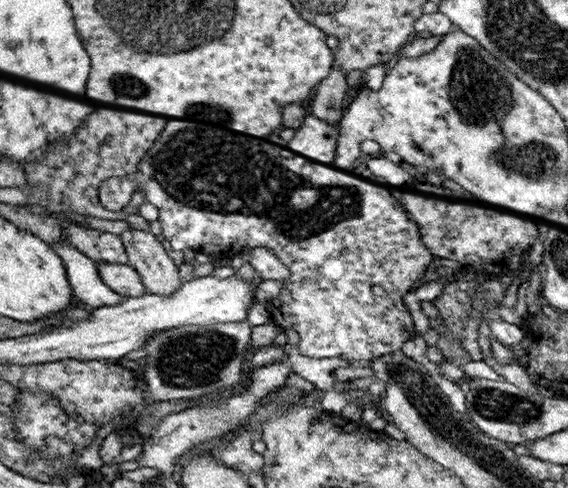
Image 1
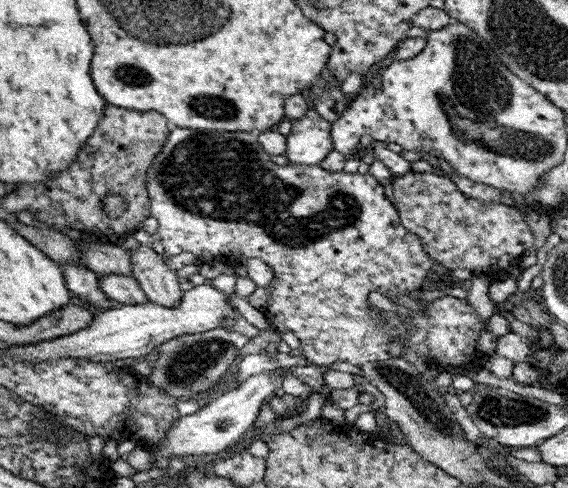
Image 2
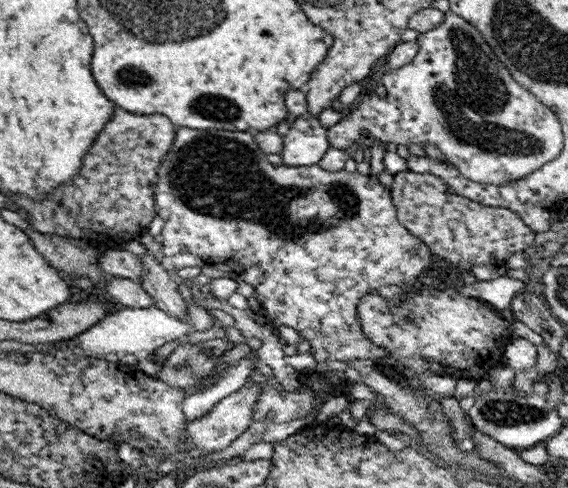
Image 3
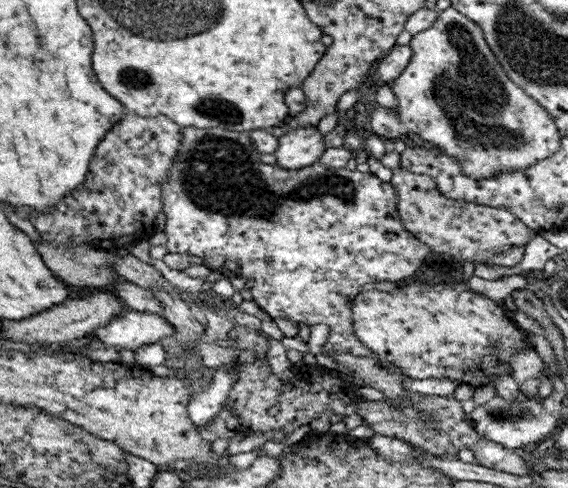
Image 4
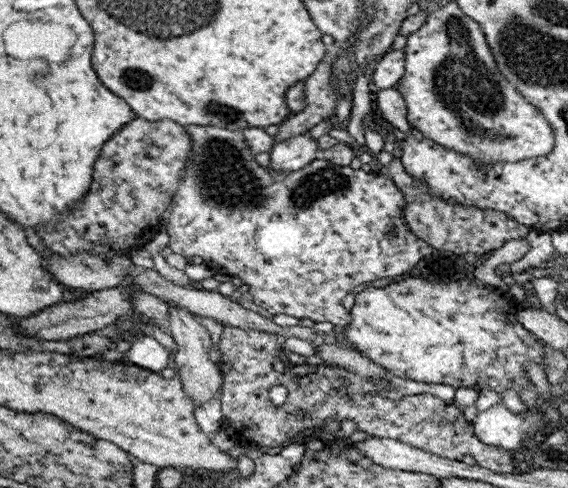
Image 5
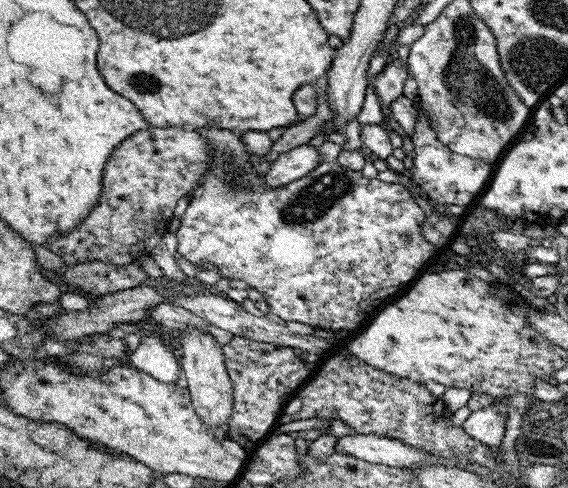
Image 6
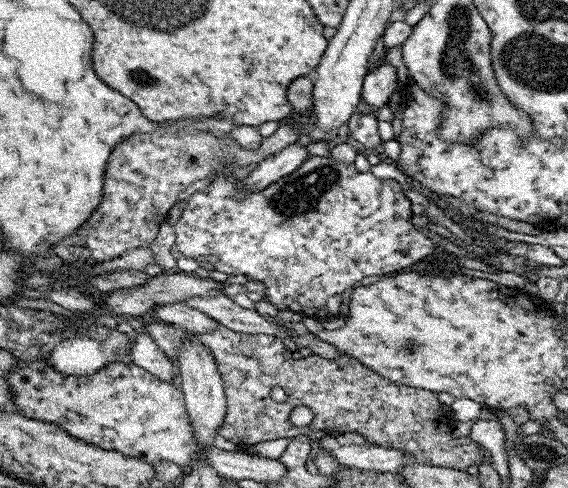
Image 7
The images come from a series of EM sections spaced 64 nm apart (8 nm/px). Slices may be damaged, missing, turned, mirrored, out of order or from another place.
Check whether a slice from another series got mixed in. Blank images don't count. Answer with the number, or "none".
none

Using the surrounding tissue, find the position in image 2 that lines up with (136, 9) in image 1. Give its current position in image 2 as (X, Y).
(138, 0)

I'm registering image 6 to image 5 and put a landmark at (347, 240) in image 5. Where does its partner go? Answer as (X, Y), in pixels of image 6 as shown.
(360, 249)

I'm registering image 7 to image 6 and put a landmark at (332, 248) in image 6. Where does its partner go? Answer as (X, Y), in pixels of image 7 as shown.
(320, 239)

